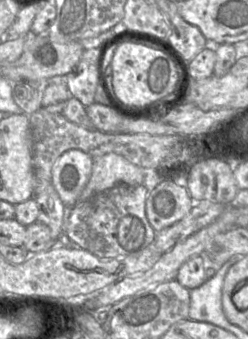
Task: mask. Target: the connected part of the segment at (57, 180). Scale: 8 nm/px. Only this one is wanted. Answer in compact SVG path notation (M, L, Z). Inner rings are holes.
M71 149L56 160L51 184L66 207L74 206L86 187L92 172L93 158L78 149Z

